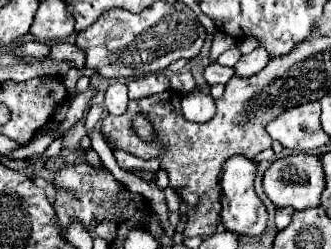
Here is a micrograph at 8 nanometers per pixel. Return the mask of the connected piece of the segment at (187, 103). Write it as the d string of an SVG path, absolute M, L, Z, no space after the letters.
M195 88L183 98L181 108L185 118L191 118L191 122L207 122L215 114L215 98L205 94L201 88Z

